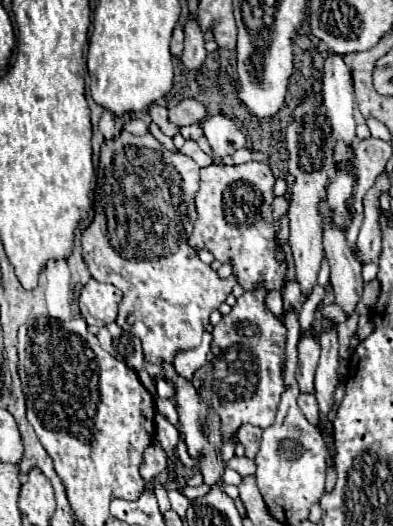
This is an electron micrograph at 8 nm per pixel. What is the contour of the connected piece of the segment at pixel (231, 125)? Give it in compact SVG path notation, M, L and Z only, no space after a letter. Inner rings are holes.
M225 113L211 115L203 121L203 133L213 147L213 161L221 163L225 155L235 153L245 147L245 133L239 129L237 121Z

